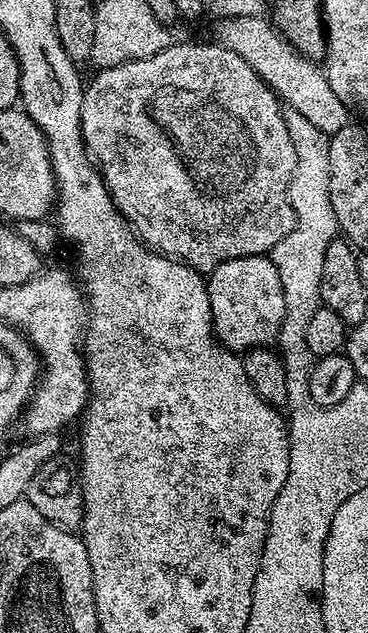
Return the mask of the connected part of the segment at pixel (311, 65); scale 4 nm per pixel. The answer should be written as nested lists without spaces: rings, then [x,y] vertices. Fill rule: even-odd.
[[[231,16],[217,18],[214,23],[212,41],[243,56],[243,60],[255,68],[257,75],[288,109],[311,120],[311,124],[315,124],[315,128],[322,130],[326,136],[339,132],[339,128],[350,121],[351,111],[343,104],[343,100],[339,100],[339,96],[335,96],[324,69],[314,59],[299,53],[268,17]]]

